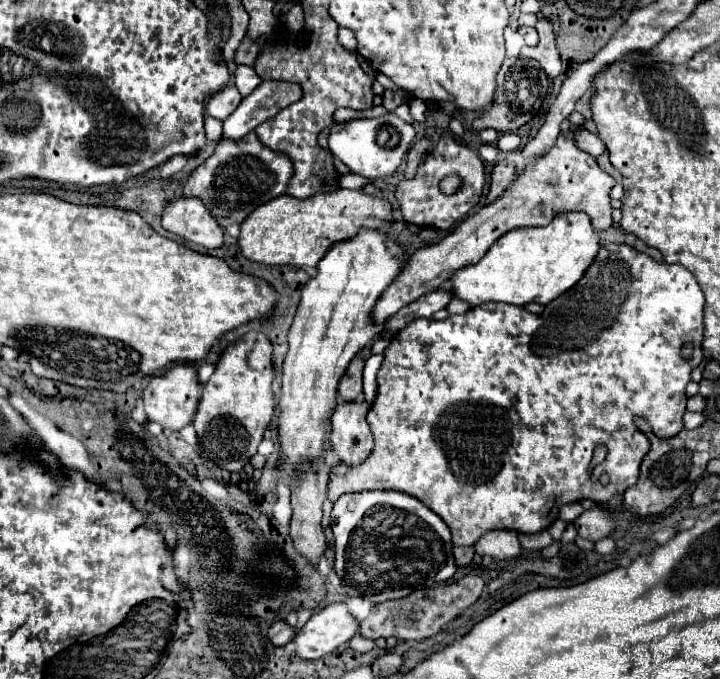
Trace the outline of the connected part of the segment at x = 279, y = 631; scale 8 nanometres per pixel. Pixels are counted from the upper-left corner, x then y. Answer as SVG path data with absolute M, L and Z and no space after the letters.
M277 621L271 629L269 629L269 639L273 645L285 645L293 641L293 631L297 631L297 627L289 625L287 621Z

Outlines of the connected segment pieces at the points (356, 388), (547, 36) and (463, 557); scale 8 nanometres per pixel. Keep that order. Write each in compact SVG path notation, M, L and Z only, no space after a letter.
M355 357L345 375L341 377L339 381L339 395L343 397L343 401L357 401L361 397L361 379L363 379L363 365L365 365L365 359L361 357Z
M539 17L539 23L535 25L535 29L539 31L539 43L537 43L537 47L527 47L527 57L537 59L541 63L541 67L547 71L547 75L551 79L555 79L557 75L561 75L561 57L555 47L553 29L551 29L549 21L545 21L543 17Z
M455 547L453 549L453 555L455 555L455 563L457 567L467 567L475 555L473 547Z

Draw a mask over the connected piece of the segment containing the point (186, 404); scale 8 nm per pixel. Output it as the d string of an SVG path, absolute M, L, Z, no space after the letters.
M175 365L169 371L153 377L149 381L149 385L145 387L143 403L147 409L147 419L159 423L163 429L179 431L193 421L199 397L201 397L201 385L197 383L195 369L191 369L187 365Z

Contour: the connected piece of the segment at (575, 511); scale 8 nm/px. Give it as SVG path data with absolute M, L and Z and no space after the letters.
M575 501L575 503L567 503L565 507L561 507L559 517L561 517L565 523L573 523L581 513L583 513L583 507Z

